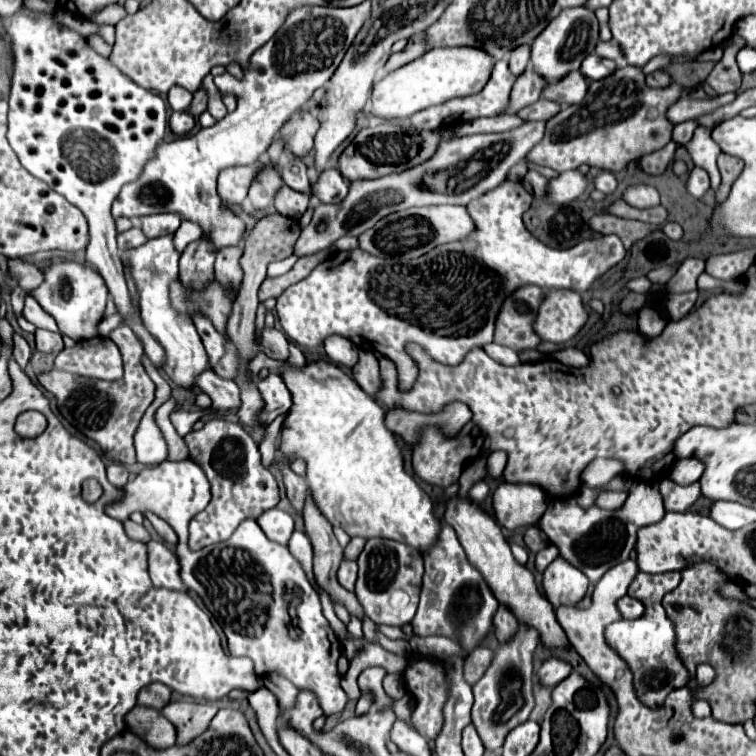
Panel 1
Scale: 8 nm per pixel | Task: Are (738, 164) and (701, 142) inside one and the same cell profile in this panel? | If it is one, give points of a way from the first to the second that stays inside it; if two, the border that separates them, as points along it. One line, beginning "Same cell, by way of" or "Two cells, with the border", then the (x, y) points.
Two cells, with the border (713, 193), (715, 193), (718, 190), (718, 187), (721, 183), (721, 175), (717, 166), (717, 158), (720, 156), (721, 152)

